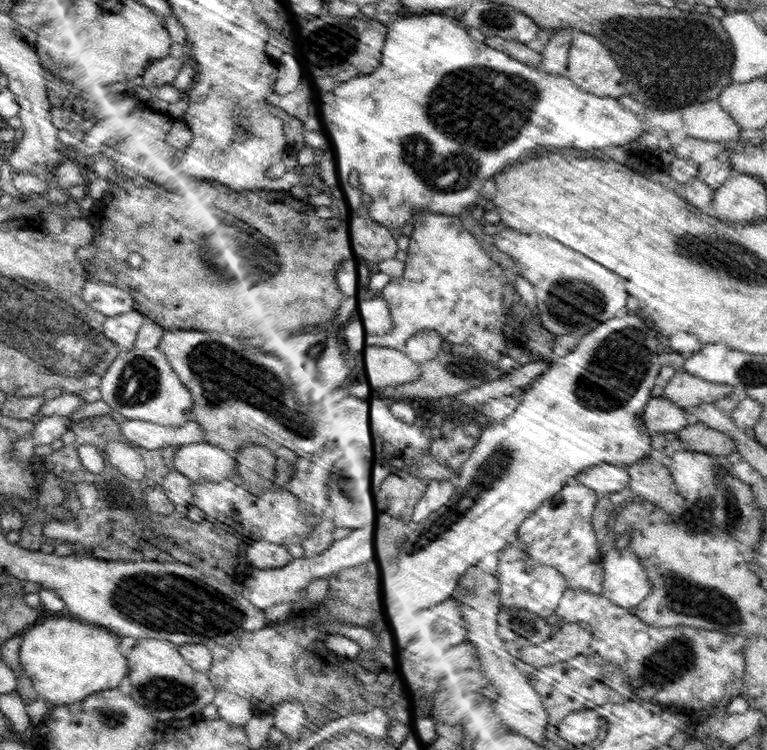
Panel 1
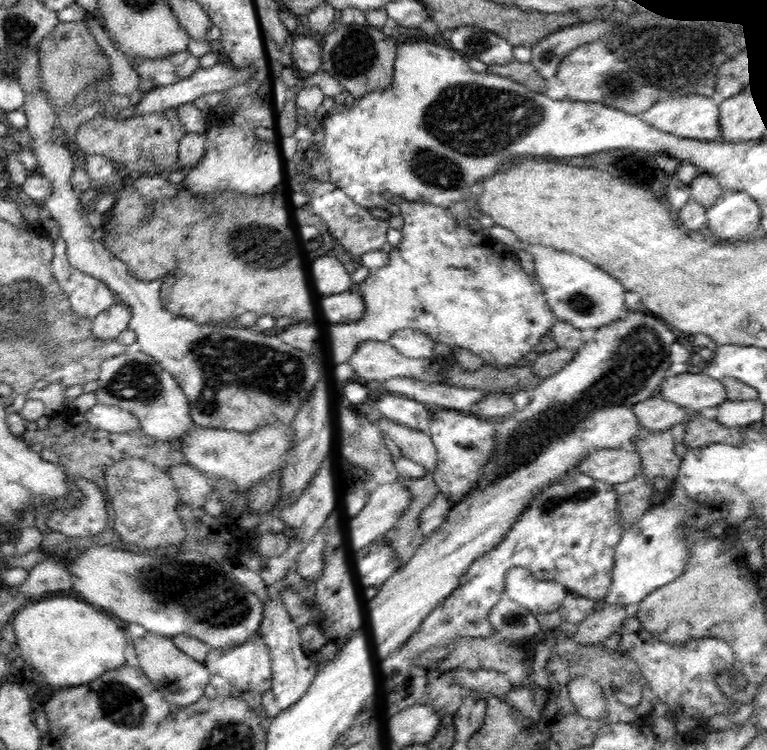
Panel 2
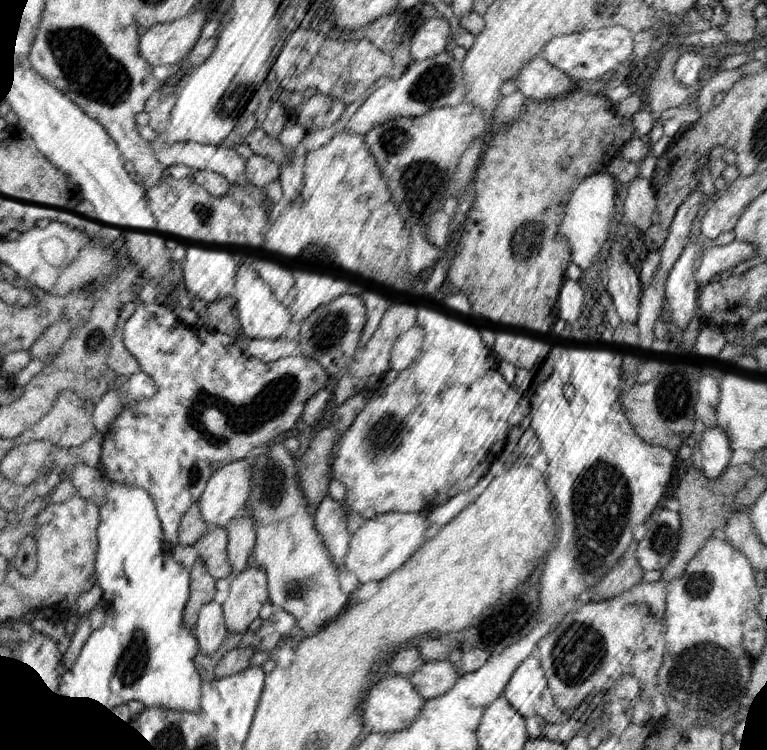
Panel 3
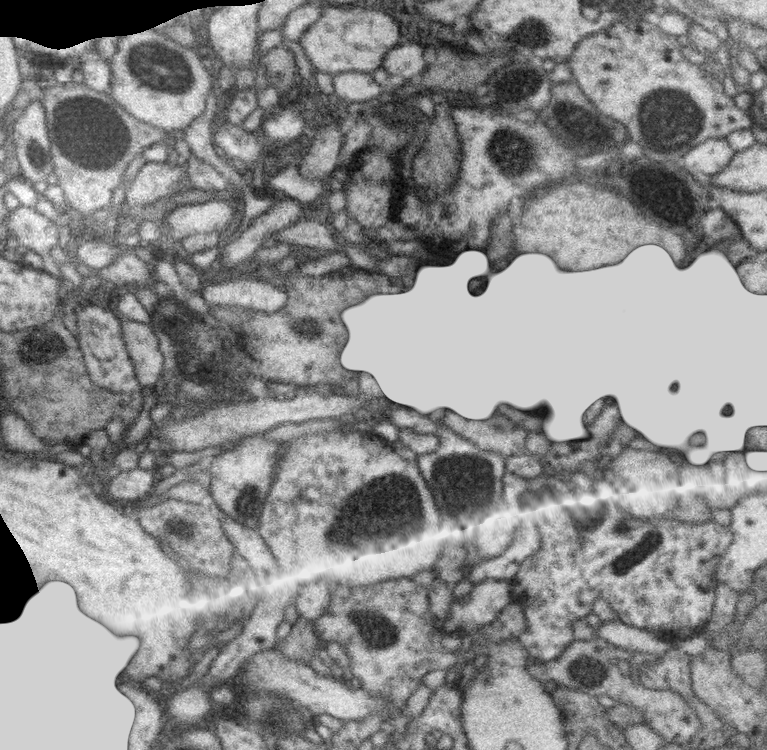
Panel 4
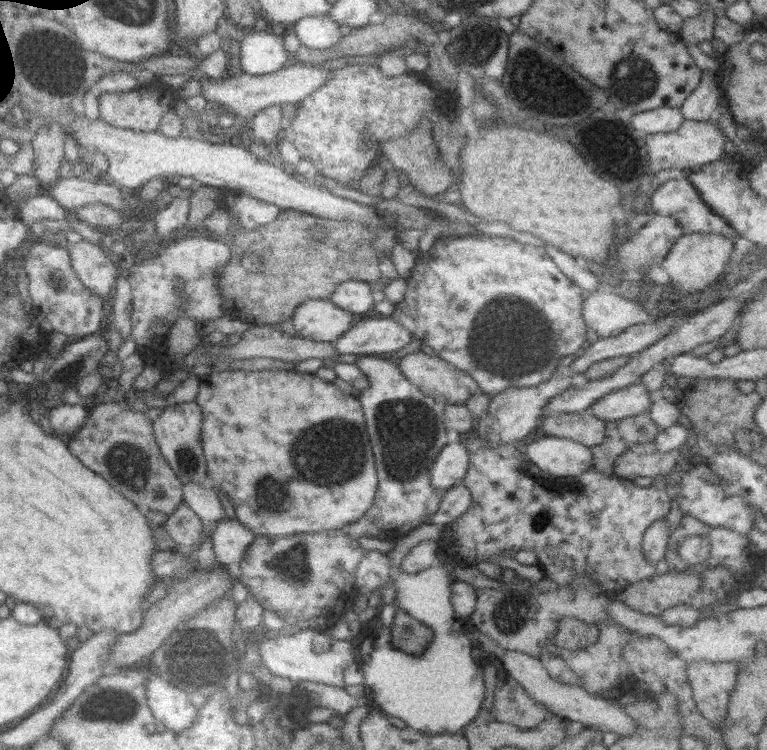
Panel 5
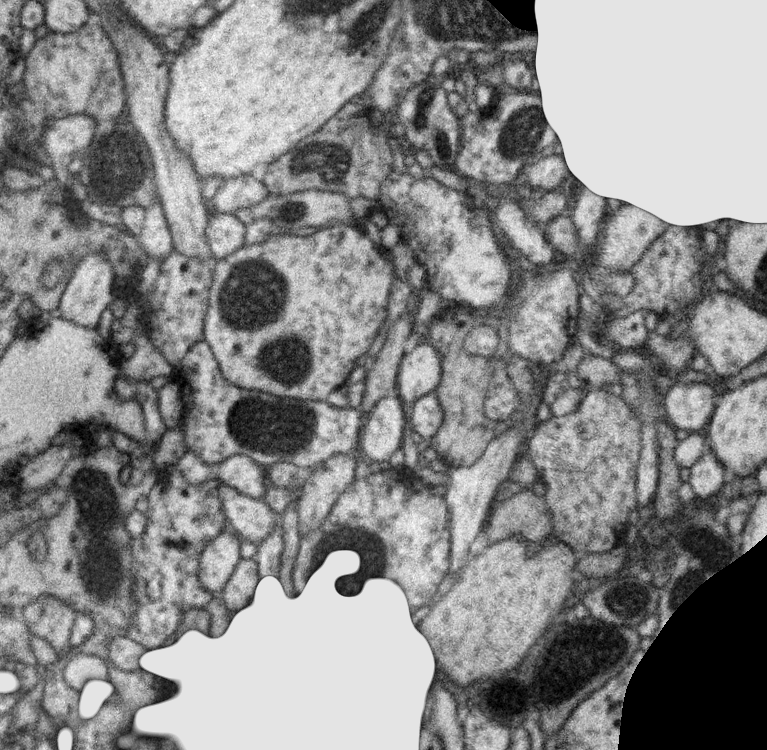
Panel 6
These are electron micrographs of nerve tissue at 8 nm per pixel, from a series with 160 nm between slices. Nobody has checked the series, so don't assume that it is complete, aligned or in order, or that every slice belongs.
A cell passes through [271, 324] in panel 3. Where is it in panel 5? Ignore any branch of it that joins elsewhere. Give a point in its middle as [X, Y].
[450, 467]

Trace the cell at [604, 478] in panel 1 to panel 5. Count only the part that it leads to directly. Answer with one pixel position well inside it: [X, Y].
[562, 458]

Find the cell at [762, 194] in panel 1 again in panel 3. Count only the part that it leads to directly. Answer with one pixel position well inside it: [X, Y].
[390, 707]

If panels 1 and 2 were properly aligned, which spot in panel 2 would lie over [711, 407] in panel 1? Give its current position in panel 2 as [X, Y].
[731, 402]

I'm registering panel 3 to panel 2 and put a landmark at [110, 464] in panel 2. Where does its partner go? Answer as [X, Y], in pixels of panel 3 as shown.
[372, 47]

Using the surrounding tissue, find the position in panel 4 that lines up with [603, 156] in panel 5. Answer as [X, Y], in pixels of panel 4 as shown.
[644, 198]

